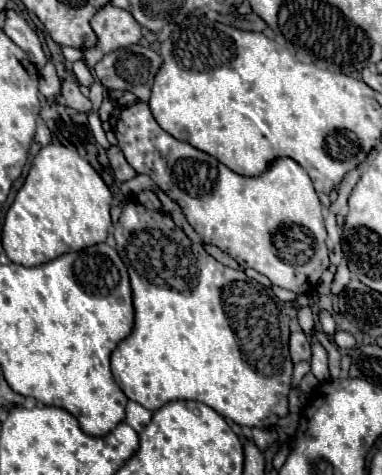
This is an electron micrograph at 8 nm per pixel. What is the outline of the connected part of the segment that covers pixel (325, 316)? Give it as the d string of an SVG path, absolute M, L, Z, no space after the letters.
M322 311L320 317L318 317L318 321L320 321L320 329L322 329L326 335L334 335L336 325L334 325L334 319L332 319L332 315L330 315L328 311Z

